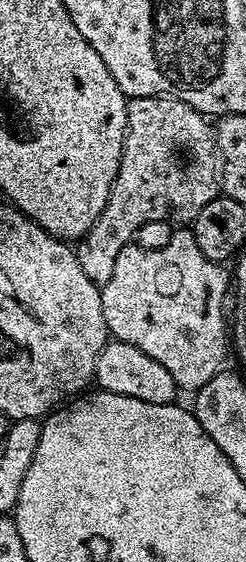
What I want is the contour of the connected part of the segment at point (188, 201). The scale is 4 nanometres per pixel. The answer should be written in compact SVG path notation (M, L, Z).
M137 96L127 105L127 133L123 139L123 153L119 159L117 178L109 190L109 202L101 210L101 218L81 237L77 255L81 270L89 282L102 286L113 275L117 254L146 224L155 224L170 214L175 220L194 221L195 215L221 192L221 161L215 147L213 124L202 112L193 110L184 100L173 96Z

